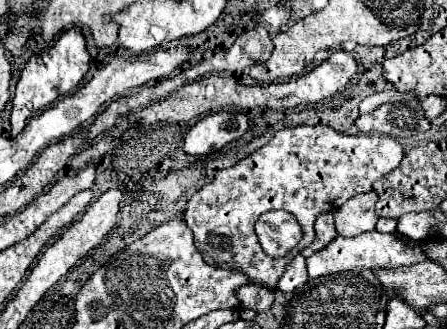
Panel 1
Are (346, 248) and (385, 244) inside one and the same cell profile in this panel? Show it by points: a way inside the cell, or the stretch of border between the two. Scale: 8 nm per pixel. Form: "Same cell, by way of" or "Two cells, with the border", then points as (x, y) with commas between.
Same cell, by way of (366, 245)

